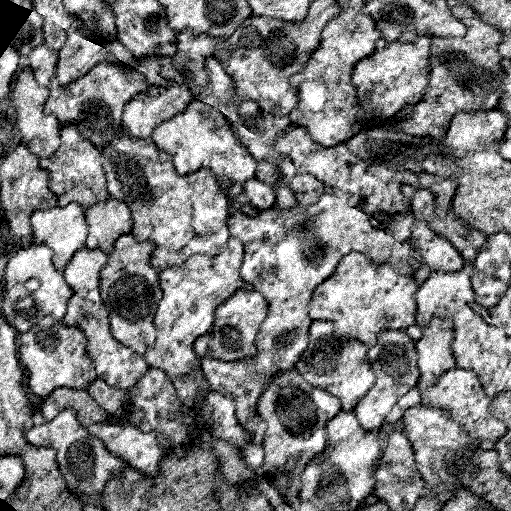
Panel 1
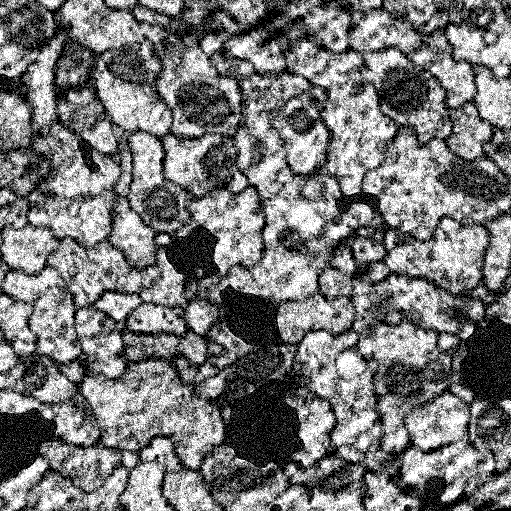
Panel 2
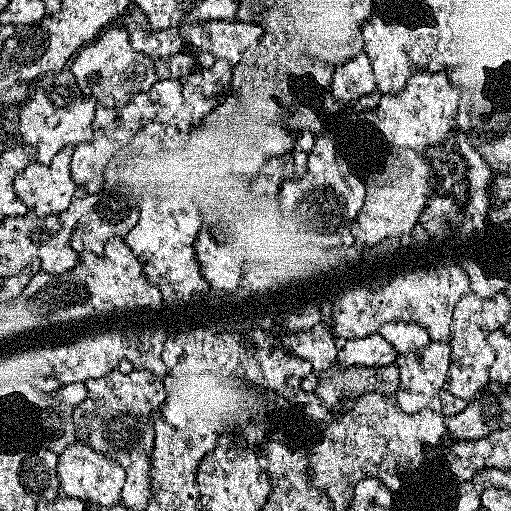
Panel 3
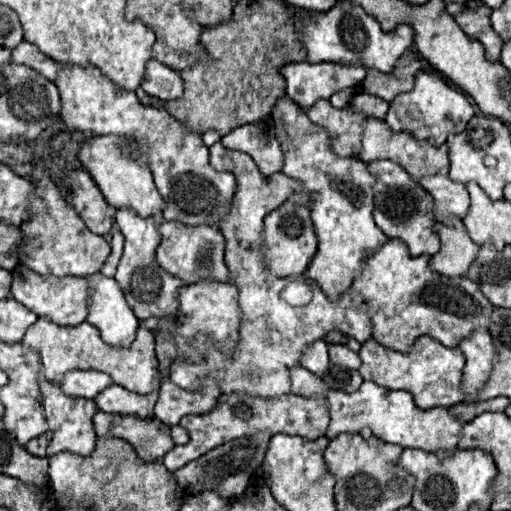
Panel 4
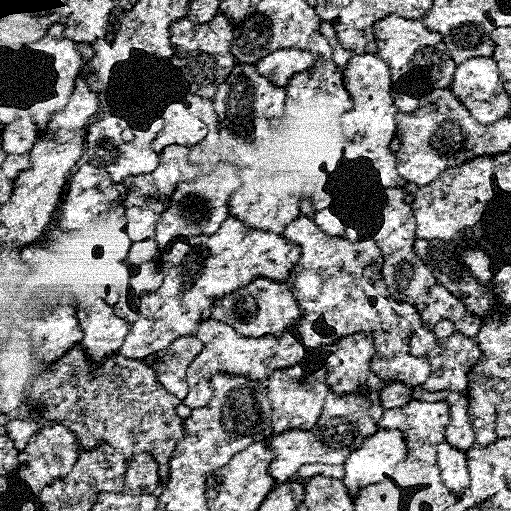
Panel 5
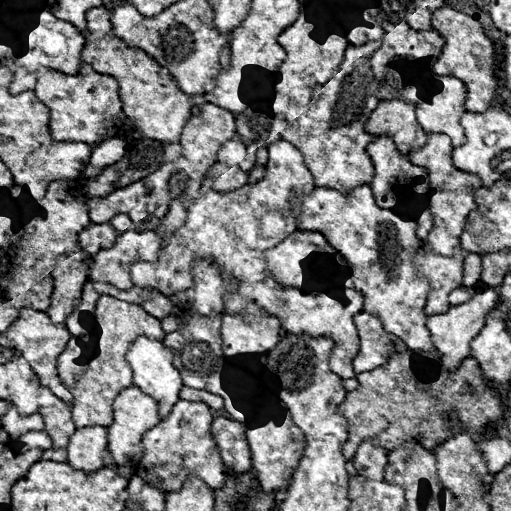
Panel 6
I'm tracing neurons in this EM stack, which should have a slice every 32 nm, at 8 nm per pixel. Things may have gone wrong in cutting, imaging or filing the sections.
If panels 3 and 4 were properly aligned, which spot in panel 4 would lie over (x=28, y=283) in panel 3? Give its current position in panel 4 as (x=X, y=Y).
(x=482, y=290)

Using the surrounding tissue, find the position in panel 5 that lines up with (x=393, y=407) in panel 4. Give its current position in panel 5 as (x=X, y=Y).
(x=359, y=129)

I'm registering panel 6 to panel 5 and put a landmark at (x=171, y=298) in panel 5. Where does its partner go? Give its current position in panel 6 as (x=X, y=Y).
(x=397, y=281)

